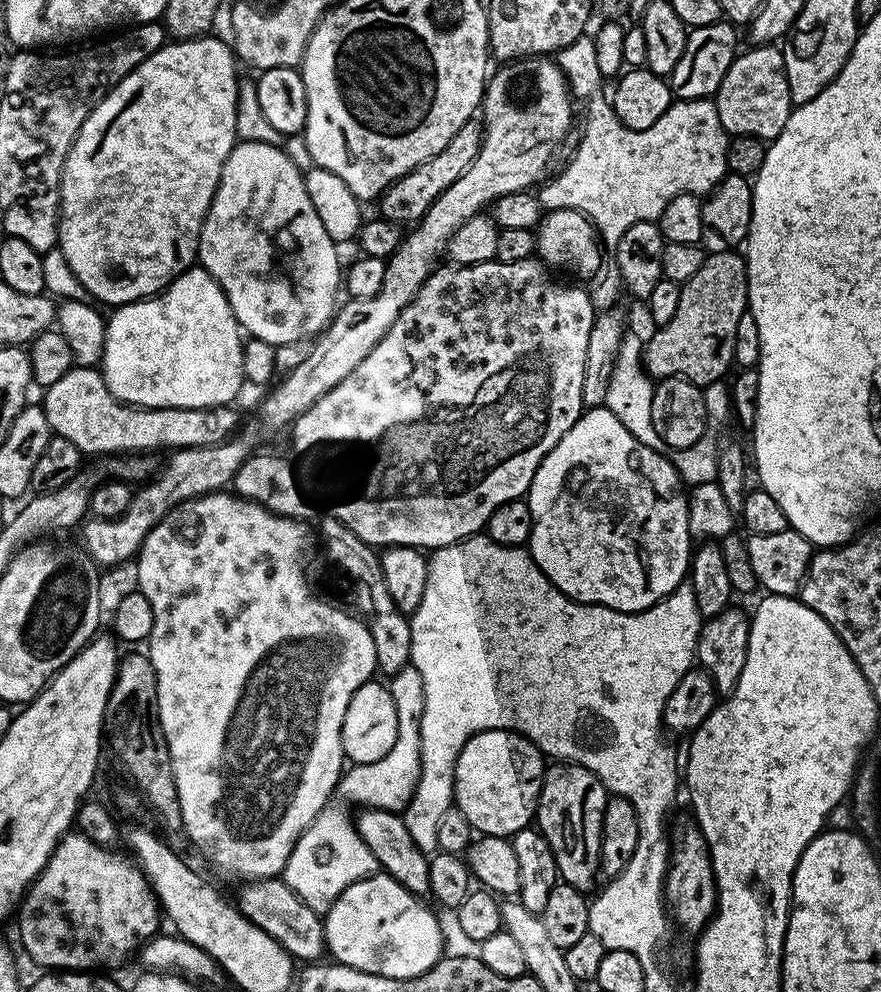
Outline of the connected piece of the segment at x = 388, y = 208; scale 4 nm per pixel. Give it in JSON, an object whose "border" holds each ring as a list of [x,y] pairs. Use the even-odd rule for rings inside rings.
{"border":[[[479,123],[464,124],[462,130],[458,130],[458,134],[454,134],[454,138],[450,138],[450,142],[446,142],[446,146],[442,150],[438,150],[438,154],[434,154],[434,158],[422,162],[385,190],[384,195],[378,200],[379,215],[383,219],[392,220],[401,226],[419,222],[428,213],[430,206],[434,206],[436,199],[446,190],[450,190],[450,186],[454,182],[458,182],[458,178],[462,178],[462,174],[468,169],[470,162],[474,162],[480,149],[481,135],[482,128]]]}

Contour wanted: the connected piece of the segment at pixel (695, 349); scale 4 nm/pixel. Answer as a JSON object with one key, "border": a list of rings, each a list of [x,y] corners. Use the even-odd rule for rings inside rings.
{"border":[[[736,250],[724,251],[728,252],[705,255],[702,270],[698,270],[698,274],[694,274],[694,278],[690,278],[681,287],[678,311],[674,313],[674,318],[659,325],[655,329],[656,333],[647,337],[642,363],[649,377],[680,376],[699,386],[712,386],[723,381],[720,379],[727,374],[728,367],[733,367],[734,334],[742,314],[748,311],[748,265],[745,257],[741,253],[739,256]]]}

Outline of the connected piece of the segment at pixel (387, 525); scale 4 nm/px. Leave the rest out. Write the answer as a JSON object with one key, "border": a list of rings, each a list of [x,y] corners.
{"border":[[[495,259],[478,262],[477,264],[457,264],[447,267],[437,267],[425,278],[424,284],[418,290],[416,297],[404,307],[402,314],[398,314],[394,326],[390,326],[390,330],[380,339],[378,346],[374,346],[374,350],[370,350],[370,354],[366,354],[366,358],[362,358],[362,362],[358,362],[358,366],[354,366],[354,370],[350,370],[350,374],[346,374],[346,378],[342,378],[342,382],[338,382],[338,386],[334,386],[334,390],[322,394],[322,398],[318,398],[318,402],[314,402],[314,406],[310,406],[310,410],[303,412],[290,428],[292,448],[296,451],[297,458],[308,467],[313,482],[320,487],[320,492],[324,495],[329,510],[332,511],[329,512],[331,519],[342,521],[350,531],[358,534],[358,538],[362,538],[362,542],[373,546],[399,546],[401,548],[435,550],[450,546],[459,540],[465,540],[468,536],[477,535],[487,525],[490,514],[494,514],[494,510],[498,510],[498,506],[502,506],[502,502],[519,500],[527,493],[542,458],[546,458],[546,454],[560,441],[562,434],[566,434],[566,430],[570,426],[574,426],[574,422],[586,408],[582,398],[582,378],[586,370],[586,346],[590,346],[590,330],[594,326],[598,315],[598,309],[592,304],[589,289],[587,287],[575,288],[572,284],[563,284],[562,281],[555,280],[552,277],[555,275],[543,263],[537,262],[535,259],[510,262],[509,264]]]}

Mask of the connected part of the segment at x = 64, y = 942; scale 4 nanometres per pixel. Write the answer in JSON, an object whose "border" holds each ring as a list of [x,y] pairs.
{"border":[[[69,830],[59,842],[56,849],[50,854],[46,866],[41,870],[36,881],[28,887],[24,894],[24,899],[18,905],[18,917],[20,916],[20,944],[24,947],[24,952],[36,964],[41,964],[44,970],[108,970],[104,968],[116,968],[128,955],[143,948],[147,940],[152,939],[161,931],[162,909],[156,902],[156,895],[152,892],[152,887],[148,885],[148,879],[144,876],[143,869],[136,863],[135,859],[129,858],[123,851],[111,852],[108,848],[103,848],[100,844],[95,844],[91,835],[79,830]]]}

